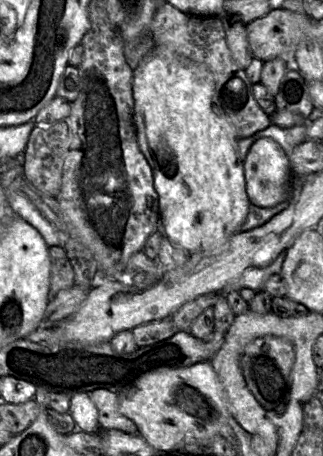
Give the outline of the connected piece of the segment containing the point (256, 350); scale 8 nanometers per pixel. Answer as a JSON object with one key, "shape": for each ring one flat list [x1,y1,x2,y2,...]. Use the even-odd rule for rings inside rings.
{"shape":[[262,336,249,342,240,357,240,368,246,385,257,402,271,412,283,412,291,392,291,370,294,364,292,343,283,337]]}

